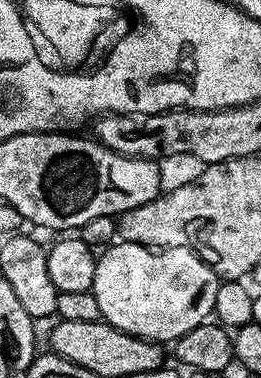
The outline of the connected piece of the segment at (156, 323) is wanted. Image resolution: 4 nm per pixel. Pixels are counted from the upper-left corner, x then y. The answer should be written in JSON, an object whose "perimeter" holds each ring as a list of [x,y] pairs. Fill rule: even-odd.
{"perimeter":[[[122,240],[108,245],[96,257],[90,291],[97,296],[102,321],[138,338],[171,344],[214,315],[221,280],[187,246],[156,254],[151,249],[141,242]]]}

